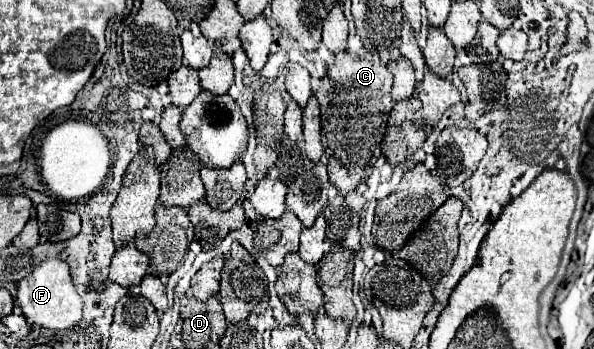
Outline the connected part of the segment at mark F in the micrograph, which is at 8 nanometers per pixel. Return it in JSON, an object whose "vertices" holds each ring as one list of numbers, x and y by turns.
{"vertices":[[47,258,29,276,25,276,17,284,17,300,23,308,25,318,31,324,37,324,49,330,67,330,81,320,83,302,71,282,69,264,61,258]]}

